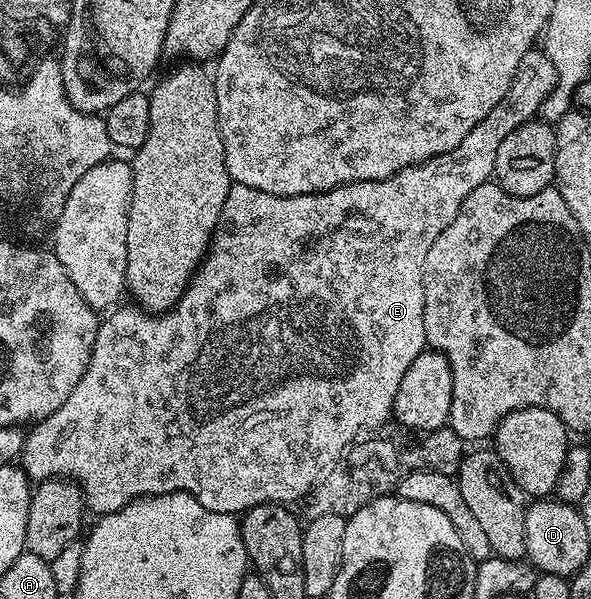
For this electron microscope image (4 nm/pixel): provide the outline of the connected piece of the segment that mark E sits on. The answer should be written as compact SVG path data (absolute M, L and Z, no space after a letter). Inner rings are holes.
M542 50L527 52L525 58L521 58L521 62L517 66L517 74L513 74L513 82L509 86L507 96L497 106L493 106L493 110L489 110L489 114L485 114L485 118L481 118L481 122L477 122L477 126L473 126L473 130L469 130L469 134L465 134L465 139L461 142L461 146L457 146L440 156L434 156L432 160L427 160L423 164L414 164L412 168L401 170L384 180L362 180L361 182L353 182L352 184L342 184L328 192L301 194L300 196L265 194L265 190L253 190L253 186L232 183L229 194L225 198L225 206L221 206L221 214L219 215L215 232L211 235L211 246L207 249L207 255L204 256L203 262L199 266L199 271L187 283L187 290L183 293L183 297L172 308L167 309L166 312L152 314L138 306L130 306L131 308L119 306L110 314L107 314L112 314L112 316L104 315L100 319L97 338L95 339L95 345L89 358L89 366L85 370L85 374L81 374L81 382L77 382L77 386L73 386L73 394L69 394L69 398L65 398L62 406L57 410L53 410L53 414L49 414L43 420L38 421L30 429L32 432L28 431L24 435L21 467L27 473L28 480L42 482L44 480L62 478L77 482L79 488L83 491L83 499L86 507L90 511L92 508L95 514L99 516L107 516L110 512L121 510L125 505L132 504L134 500L139 500L142 496L160 496L161 494L169 494L170 492L188 492L188 494L197 498L197 502L201 502L201 506L205 506L205 510L230 512L232 514L245 513L258 504L290 505L292 503L291 500L300 499L299 501L302 501L310 493L311 489L314 488L318 480L323 477L323 473L328 472L330 468L335 467L342 460L343 453L352 444L356 443L360 438L366 437L368 434L378 433L392 419L395 399L397 398L397 386L401 386L401 378L405 378L405 370L409 370L409 366L413 363L413 358L417 358L417 354L421 354L427 348L425 318L423 317L423 311L425 310L425 286L423 285L425 254L429 254L433 242L437 239L437 234L441 234L441 230L445 230L445 226L449 226L449 222L453 222L453 218L457 218L457 210L461 210L461 202L465 202L465 198L469 198L469 194L473 194L473 190L477 190L477 186L488 183L494 177L497 149L501 146L501 142L505 142L506 136L513 134L513 130L517 130L517 126L521 126L525 122L538 117L541 102L545 102L545 98L551 93L556 82L557 74L553 70L553 62L549 62L546 52ZM183 384L187 384L187 400L191 400L191 416L183 416Z

